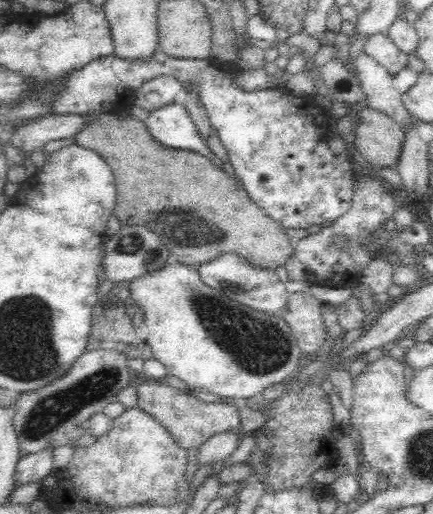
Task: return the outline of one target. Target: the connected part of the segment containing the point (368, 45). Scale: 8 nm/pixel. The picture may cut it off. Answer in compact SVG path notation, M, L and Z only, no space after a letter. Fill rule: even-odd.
M376 32L364 42L363 52L371 56L391 75L400 72L408 64L408 53L400 50L387 33Z

